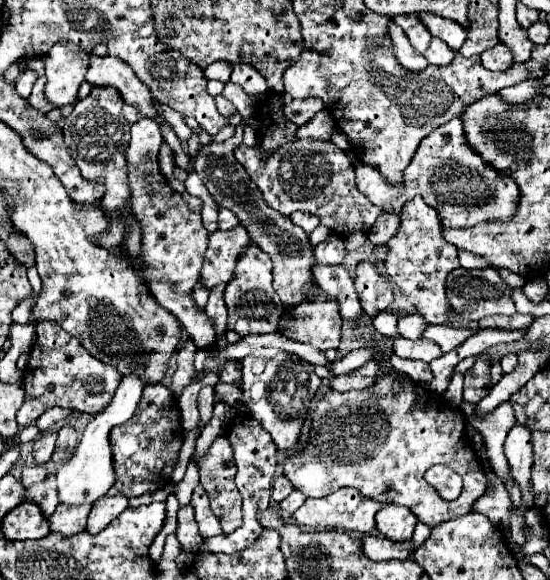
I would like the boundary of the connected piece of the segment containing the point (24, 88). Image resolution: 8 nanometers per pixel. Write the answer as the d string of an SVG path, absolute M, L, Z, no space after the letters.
M24 69L20 72L19 76L15 81L15 88L21 97L29 97L31 89L33 89L33 83L37 79L37 73L31 71L31 69Z

